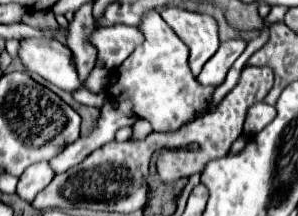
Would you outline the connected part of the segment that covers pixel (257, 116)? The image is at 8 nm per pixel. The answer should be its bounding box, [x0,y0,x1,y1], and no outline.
[243,101,275,137]

